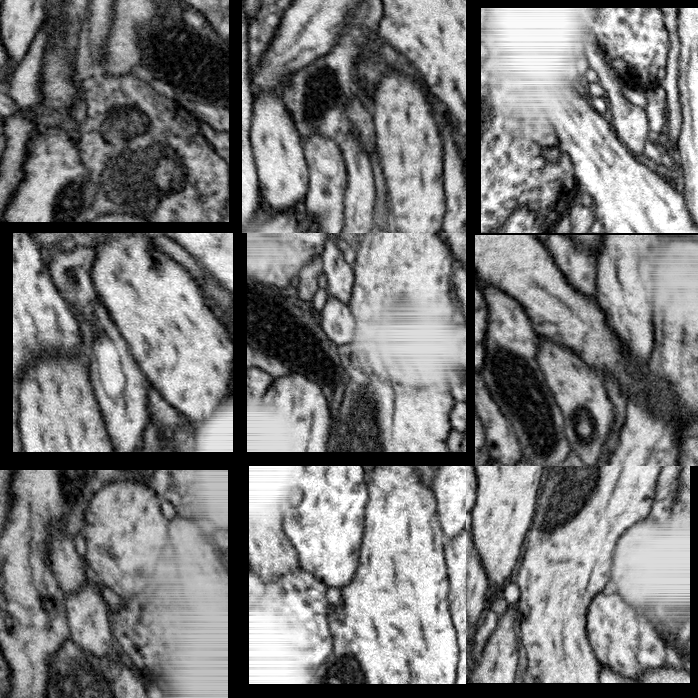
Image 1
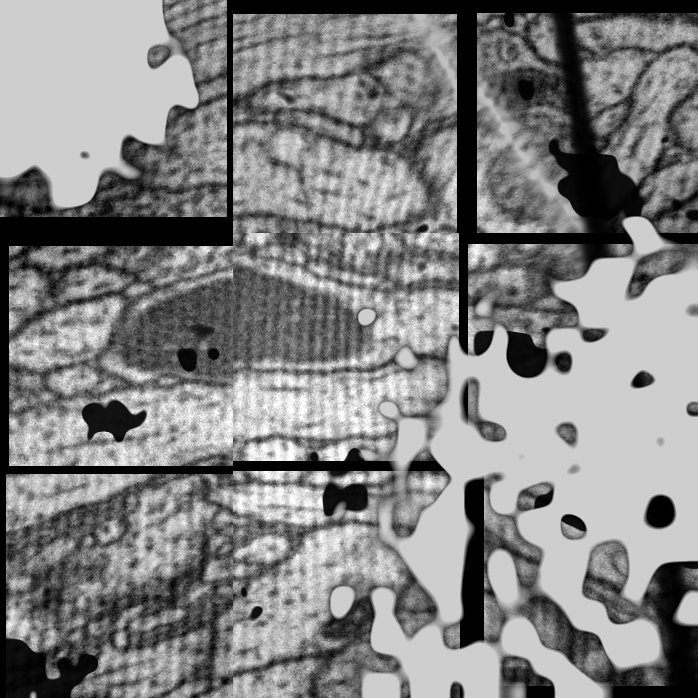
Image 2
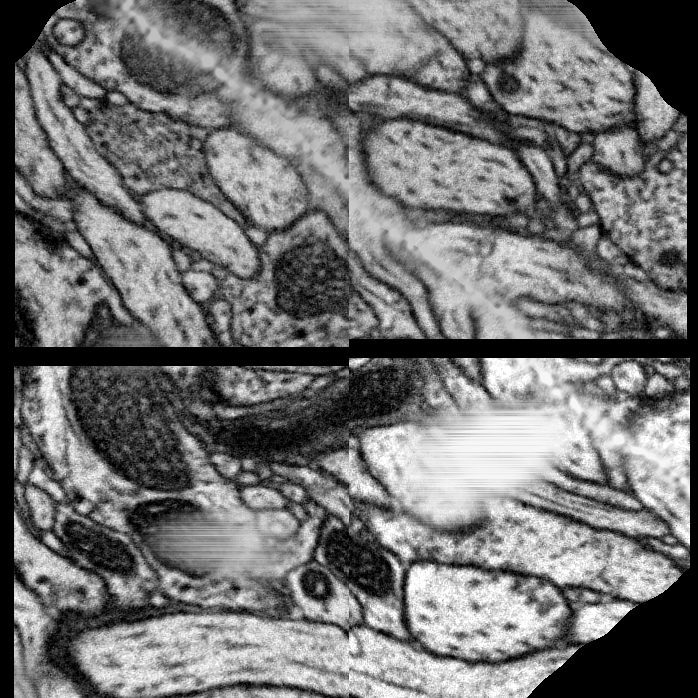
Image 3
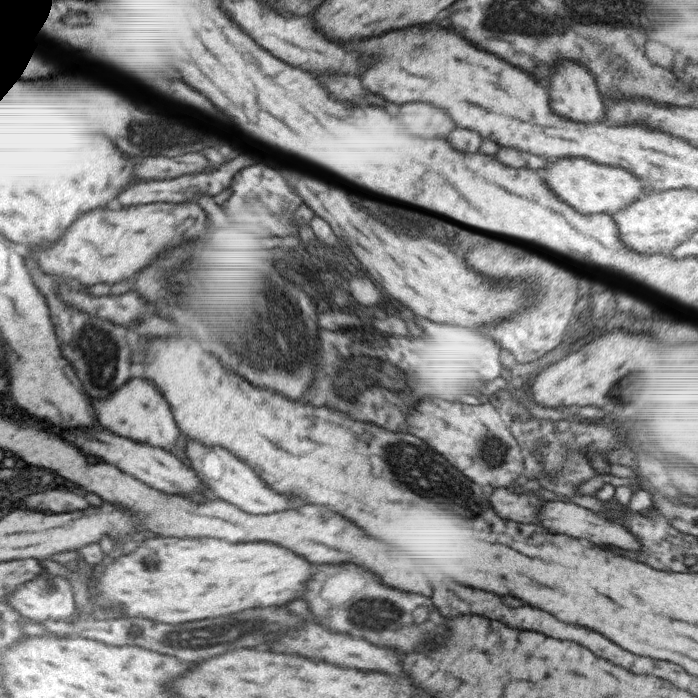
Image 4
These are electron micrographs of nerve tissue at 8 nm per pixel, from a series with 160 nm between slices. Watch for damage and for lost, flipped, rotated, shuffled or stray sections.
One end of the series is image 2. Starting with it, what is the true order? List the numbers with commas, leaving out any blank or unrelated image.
2, 4, 1, 3

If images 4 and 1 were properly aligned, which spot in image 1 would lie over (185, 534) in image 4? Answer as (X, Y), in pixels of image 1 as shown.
(188, 255)

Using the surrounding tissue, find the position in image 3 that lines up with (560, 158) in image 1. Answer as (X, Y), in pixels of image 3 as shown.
(659, 265)

